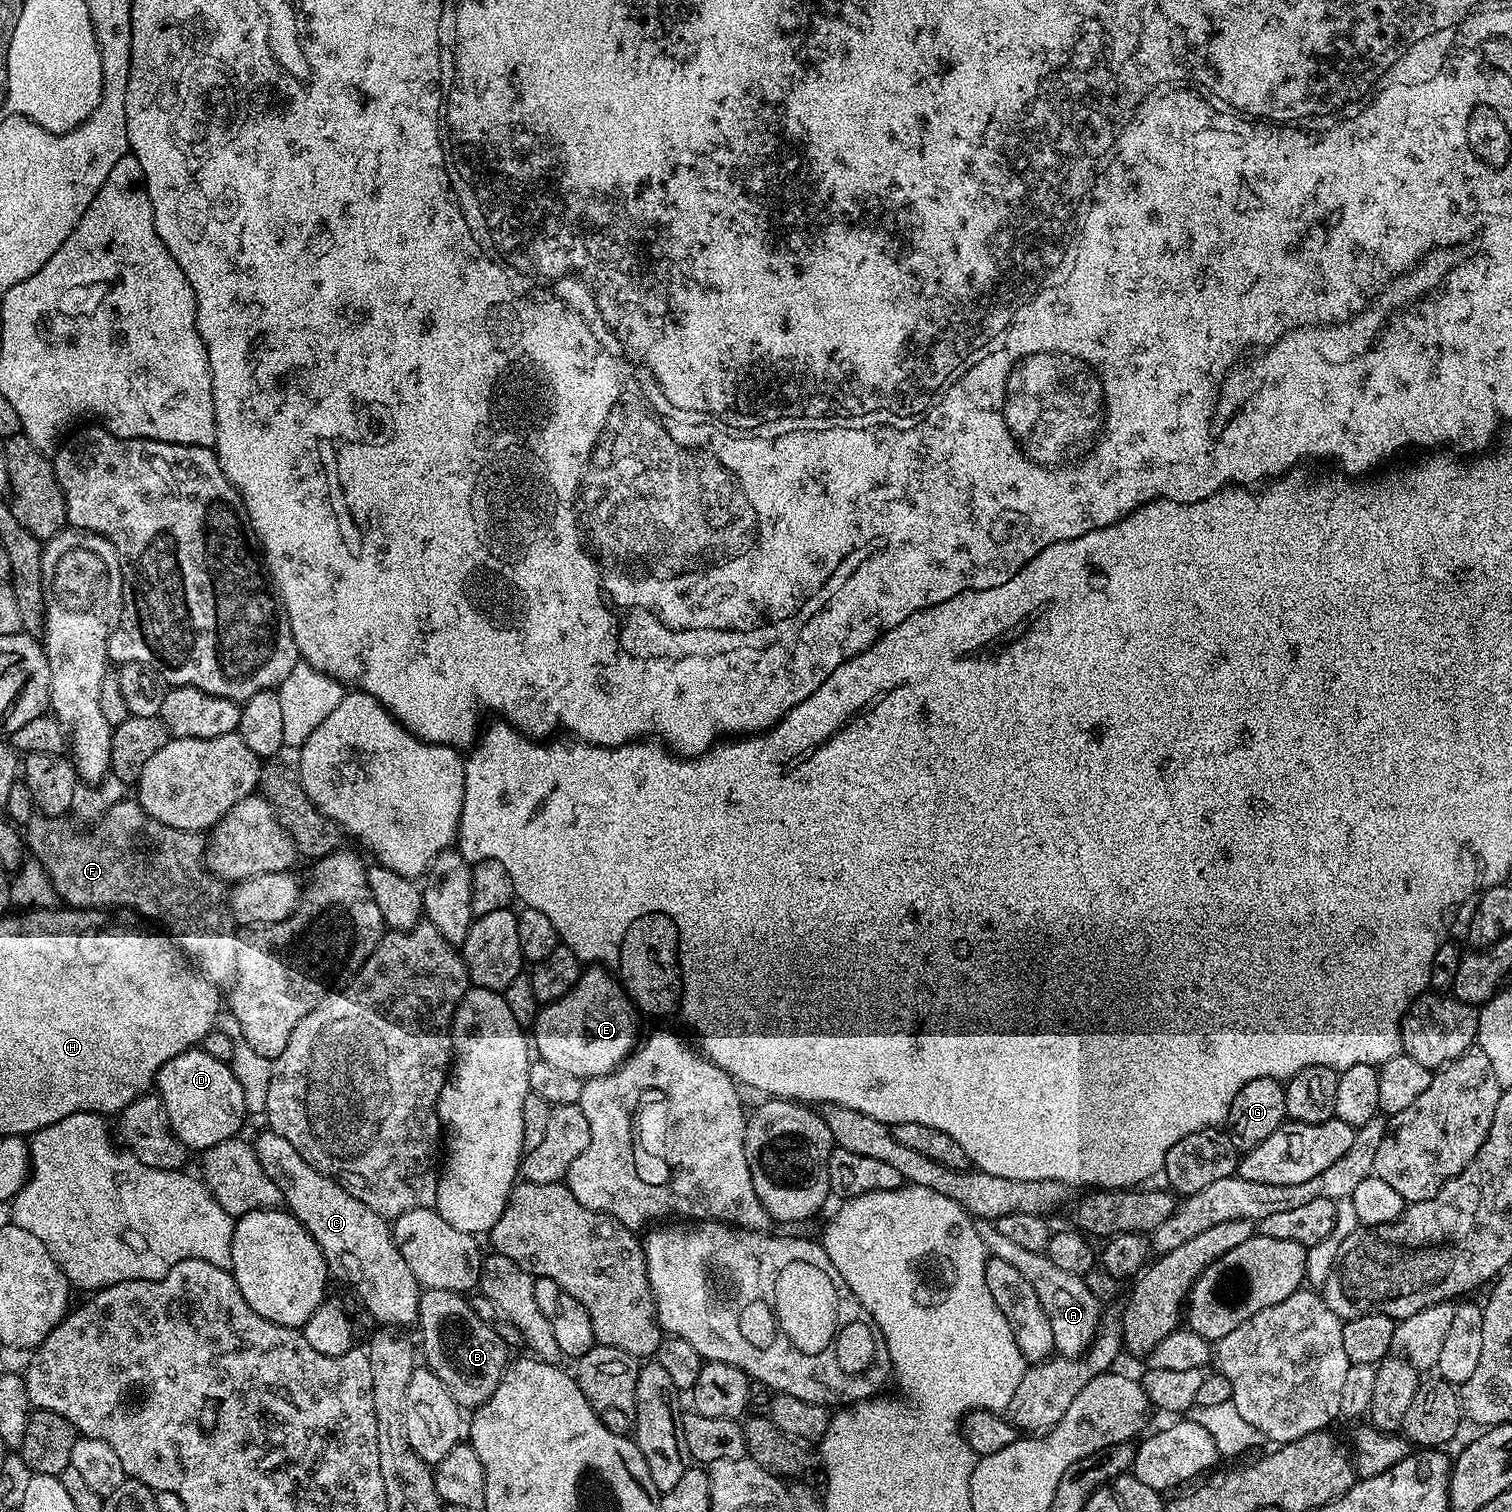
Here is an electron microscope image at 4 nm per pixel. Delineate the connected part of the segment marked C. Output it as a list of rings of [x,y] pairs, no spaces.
[[[264,1130],[254,1140],[254,1147],[258,1162],[262,1162],[262,1170],[266,1170],[270,1182],[282,1190],[287,1211],[298,1217],[314,1242],[318,1242],[329,1273],[336,1277],[344,1272],[353,1290],[360,1295],[365,1310],[377,1320],[377,1325],[415,1325],[420,1314],[422,1289],[414,1274],[410,1274],[410,1266],[406,1266],[406,1258],[402,1258],[394,1242],[389,1221],[353,1196],[339,1180],[306,1162],[306,1158],[302,1158],[302,1154],[276,1132]]]

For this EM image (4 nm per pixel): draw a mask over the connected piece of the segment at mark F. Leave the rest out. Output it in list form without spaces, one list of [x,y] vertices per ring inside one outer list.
[[[132,798],[112,804],[89,828],[92,828],[89,832],[56,832],[52,836],[52,857],[46,871],[56,887],[57,897],[69,908],[112,910],[114,906],[122,906],[146,918],[161,920],[165,925],[162,926],[179,938],[181,951],[208,980],[217,986],[231,985],[237,974],[238,926],[231,905],[226,901],[228,888],[225,881],[207,868],[205,837],[201,833],[168,827],[150,818],[144,807]]]

